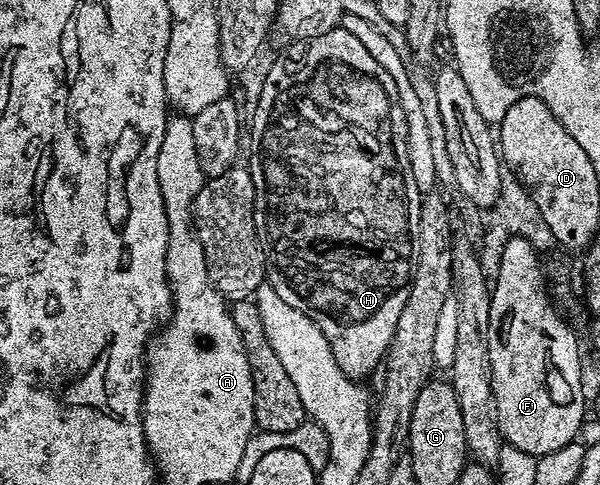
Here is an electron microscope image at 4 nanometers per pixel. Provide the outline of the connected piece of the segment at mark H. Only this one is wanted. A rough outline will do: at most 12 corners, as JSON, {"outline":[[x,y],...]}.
{"outline":[[340,28],[247,130],[267,280],[348,378],[389,352],[423,191]]}

